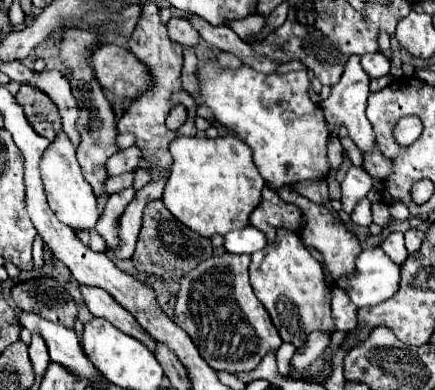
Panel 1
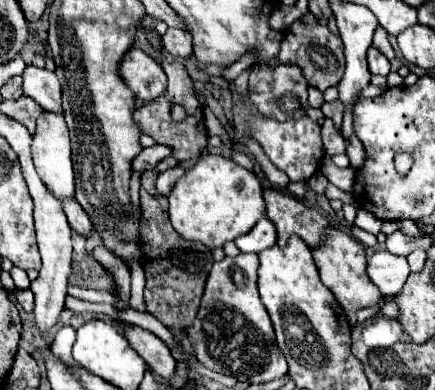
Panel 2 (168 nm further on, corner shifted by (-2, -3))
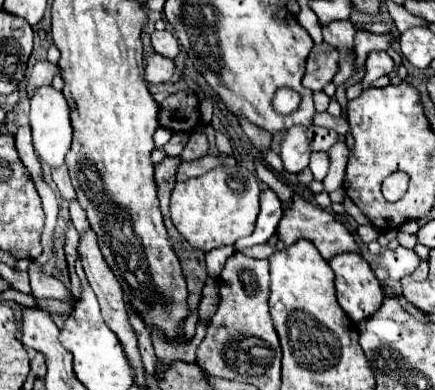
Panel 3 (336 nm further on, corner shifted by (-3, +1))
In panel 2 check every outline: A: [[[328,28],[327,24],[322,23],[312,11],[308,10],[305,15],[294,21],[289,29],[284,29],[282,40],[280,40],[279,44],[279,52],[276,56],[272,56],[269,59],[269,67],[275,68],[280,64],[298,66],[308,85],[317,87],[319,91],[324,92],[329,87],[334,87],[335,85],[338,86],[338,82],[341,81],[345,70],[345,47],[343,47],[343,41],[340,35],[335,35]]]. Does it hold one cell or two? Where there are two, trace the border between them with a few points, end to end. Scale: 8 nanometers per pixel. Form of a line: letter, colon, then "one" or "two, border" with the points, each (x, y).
A: one

